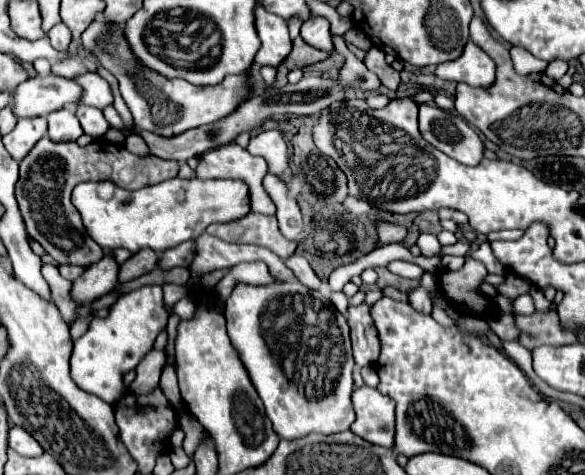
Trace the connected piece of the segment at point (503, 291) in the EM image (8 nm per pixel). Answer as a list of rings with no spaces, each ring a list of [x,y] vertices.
[[[509,273],[504,283],[496,286],[498,294],[504,295],[508,298],[515,299],[520,295],[526,294],[531,288],[531,282],[525,278],[521,278],[516,274]]]

